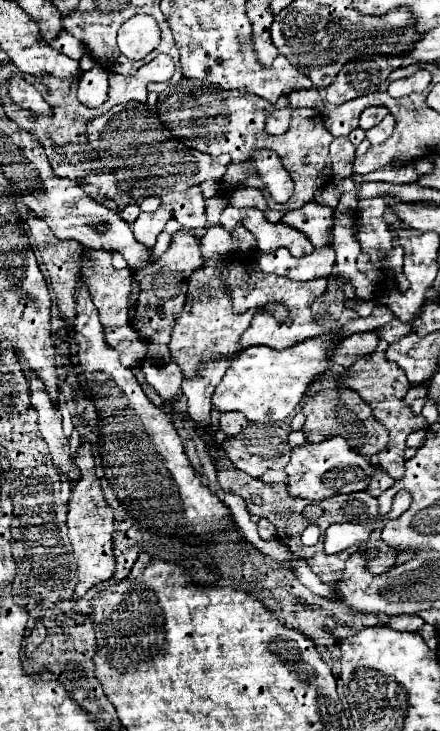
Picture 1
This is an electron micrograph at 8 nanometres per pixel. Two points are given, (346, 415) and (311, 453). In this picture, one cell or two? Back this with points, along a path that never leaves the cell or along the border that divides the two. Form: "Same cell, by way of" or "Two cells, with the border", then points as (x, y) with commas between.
Two cells, with the border (307, 442), (320, 443), (334, 436), (342, 436), (353, 449), (356, 449), (356, 452), (359, 452), (362, 456), (374, 458)

